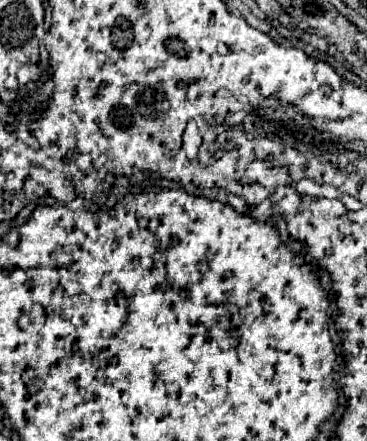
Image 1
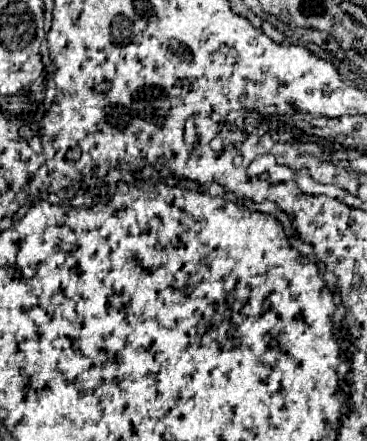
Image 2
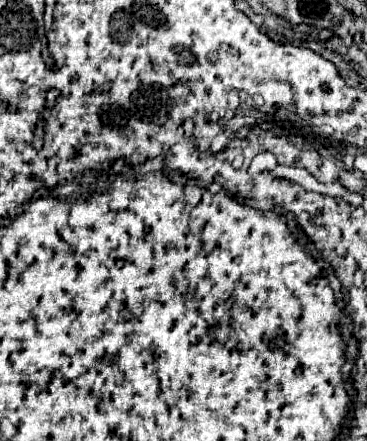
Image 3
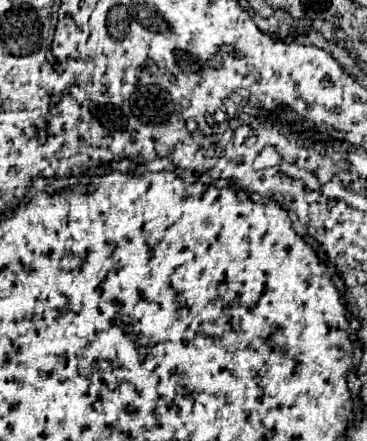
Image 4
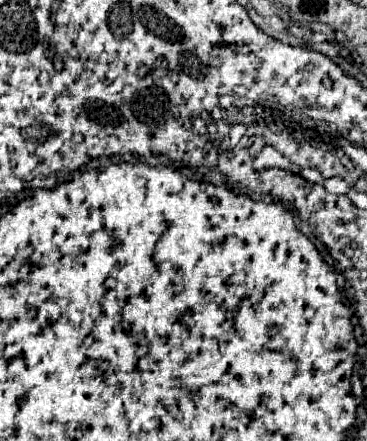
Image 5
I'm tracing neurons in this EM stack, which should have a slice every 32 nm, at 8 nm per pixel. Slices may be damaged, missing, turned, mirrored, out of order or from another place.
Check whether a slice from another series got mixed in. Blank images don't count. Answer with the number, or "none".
none

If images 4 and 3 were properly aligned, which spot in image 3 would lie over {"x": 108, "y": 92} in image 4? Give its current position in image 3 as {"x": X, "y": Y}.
{"x": 108, "y": 91}

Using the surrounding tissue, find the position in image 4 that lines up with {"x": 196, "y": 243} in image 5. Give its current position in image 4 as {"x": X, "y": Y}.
{"x": 195, "y": 241}

